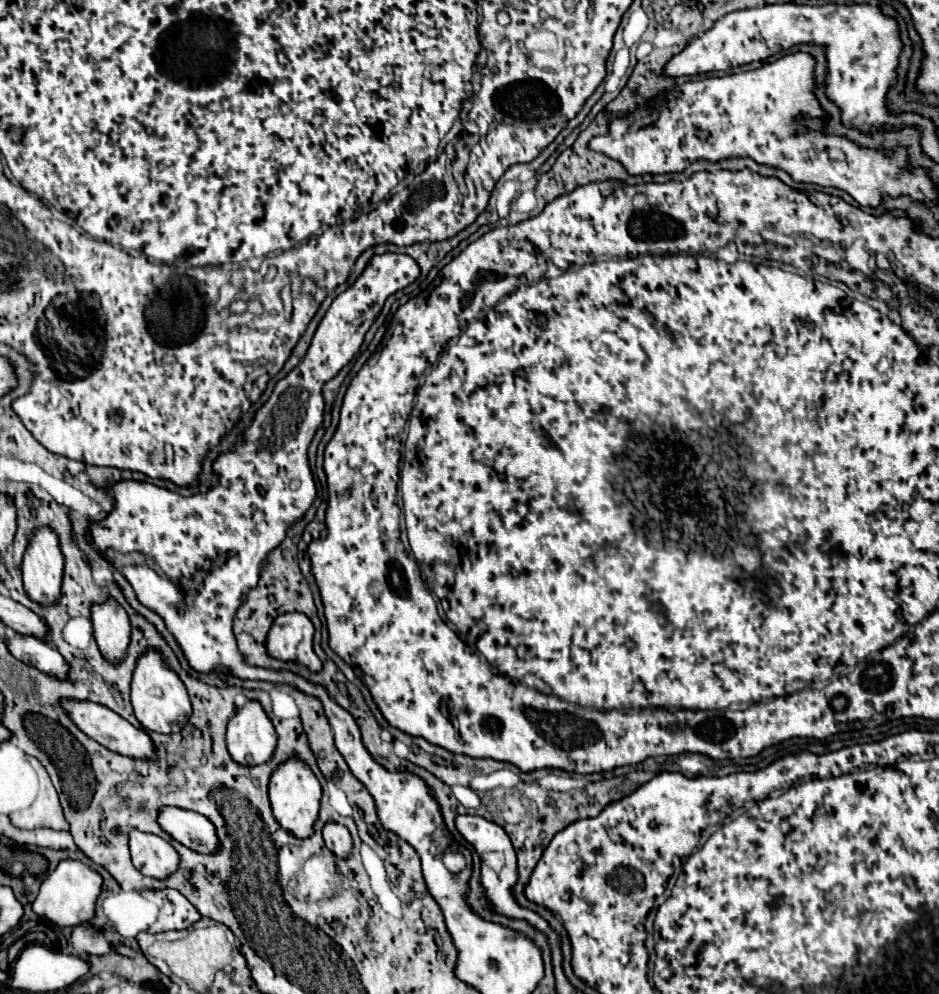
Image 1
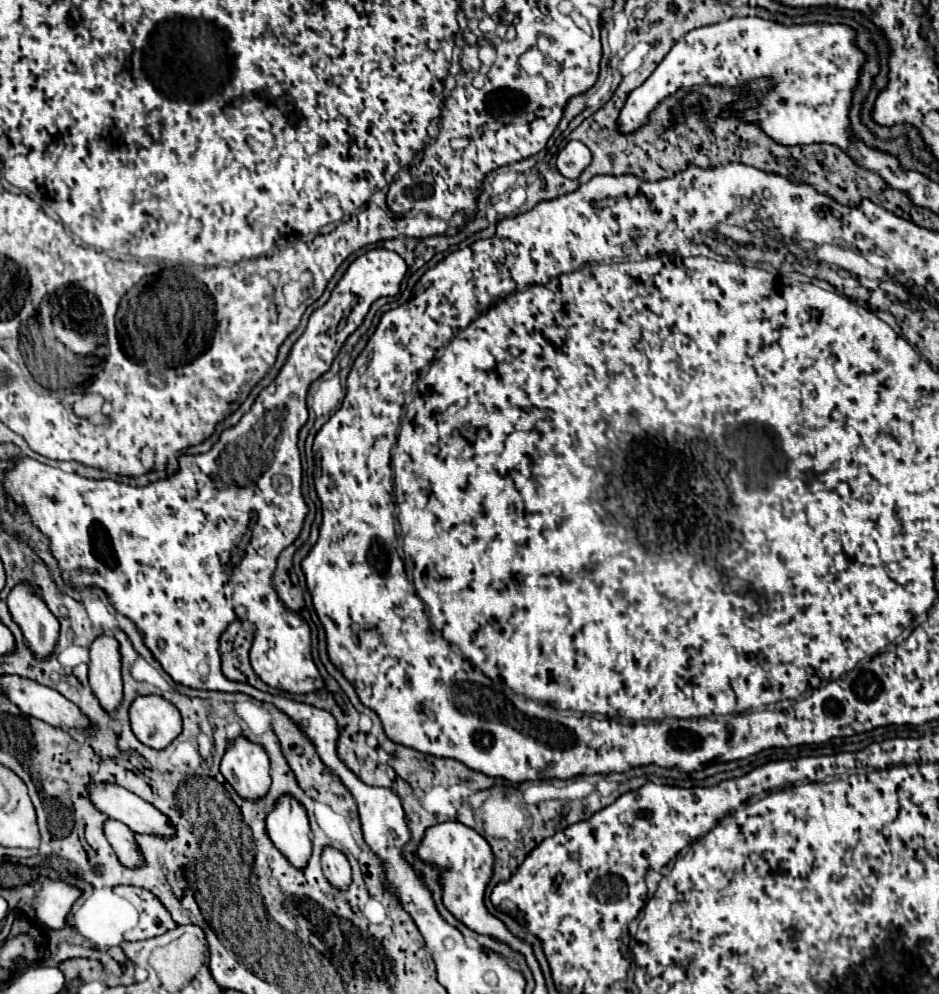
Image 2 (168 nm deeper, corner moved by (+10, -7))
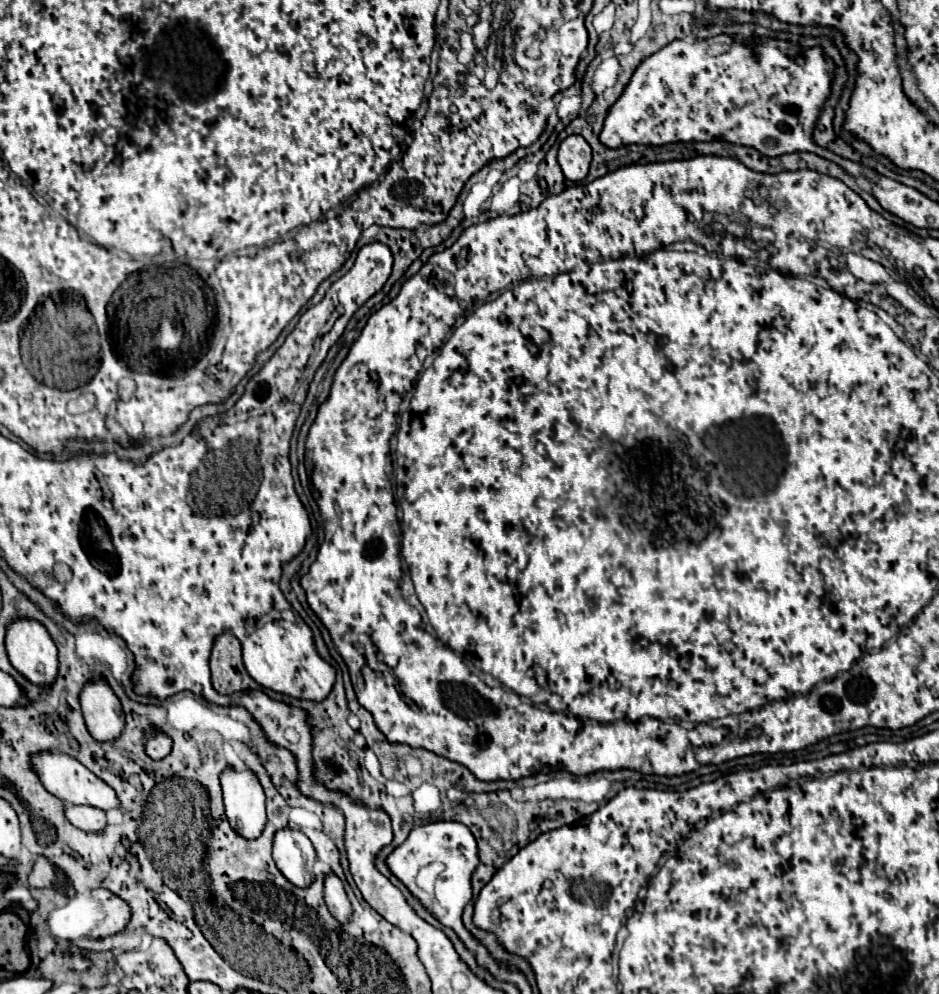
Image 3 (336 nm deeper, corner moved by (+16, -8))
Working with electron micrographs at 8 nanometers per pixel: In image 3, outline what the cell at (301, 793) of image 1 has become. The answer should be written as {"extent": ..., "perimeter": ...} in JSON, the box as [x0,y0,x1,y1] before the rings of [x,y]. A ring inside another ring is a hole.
{"extent":[272,828,316,886],"perimeter":[[[282,828],[274,834],[272,856],[278,870],[296,886],[308,886],[314,880],[312,864],[316,852],[308,836],[292,828]]]}

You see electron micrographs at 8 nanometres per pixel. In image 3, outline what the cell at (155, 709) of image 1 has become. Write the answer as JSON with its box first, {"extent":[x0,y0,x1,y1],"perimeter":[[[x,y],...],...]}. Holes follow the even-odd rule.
{"extent":[144,730,172,760],"perimeter":[[[158,730],[158,732],[152,732],[152,734],[146,738],[144,748],[146,748],[146,754],[148,754],[150,758],[160,760],[160,758],[164,758],[164,756],[170,754],[170,750],[172,750],[172,740],[170,740],[168,734],[164,734],[164,732]]]}

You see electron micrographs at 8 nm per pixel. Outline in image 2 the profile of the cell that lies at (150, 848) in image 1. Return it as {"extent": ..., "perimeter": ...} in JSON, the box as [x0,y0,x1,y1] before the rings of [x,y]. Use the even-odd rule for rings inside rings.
{"extent":[104,819,142,867],"perimeter":[[[106,819],[104,835],[110,841],[110,845],[114,847],[122,865],[136,867],[136,865],[142,863],[136,841],[134,841],[134,833],[124,823],[120,823],[116,819]]]}

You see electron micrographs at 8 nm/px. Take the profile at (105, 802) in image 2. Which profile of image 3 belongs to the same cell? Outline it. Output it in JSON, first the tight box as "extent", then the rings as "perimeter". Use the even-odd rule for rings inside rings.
{"extent":[32,752,120,812],"perimeter":[[[42,752],[36,754],[32,758],[32,768],[38,772],[44,788],[48,792],[52,792],[54,796],[58,796],[60,800],[68,802],[68,804],[84,804],[84,806],[94,806],[100,808],[104,812],[108,810],[116,810],[120,808],[120,800],[114,792],[114,788],[110,788],[104,780],[100,780],[96,774],[92,774],[84,764],[80,764],[76,758],[68,756],[68,754],[56,754],[56,752]]]}

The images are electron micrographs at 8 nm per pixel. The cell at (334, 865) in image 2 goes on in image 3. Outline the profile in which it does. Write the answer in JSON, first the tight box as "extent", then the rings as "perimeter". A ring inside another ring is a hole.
{"extent":[324,874,350,922],"perimeter":[[[326,874],[324,878],[324,900],[336,920],[344,922],[350,916],[350,900],[344,890],[344,882],[336,874]]]}

